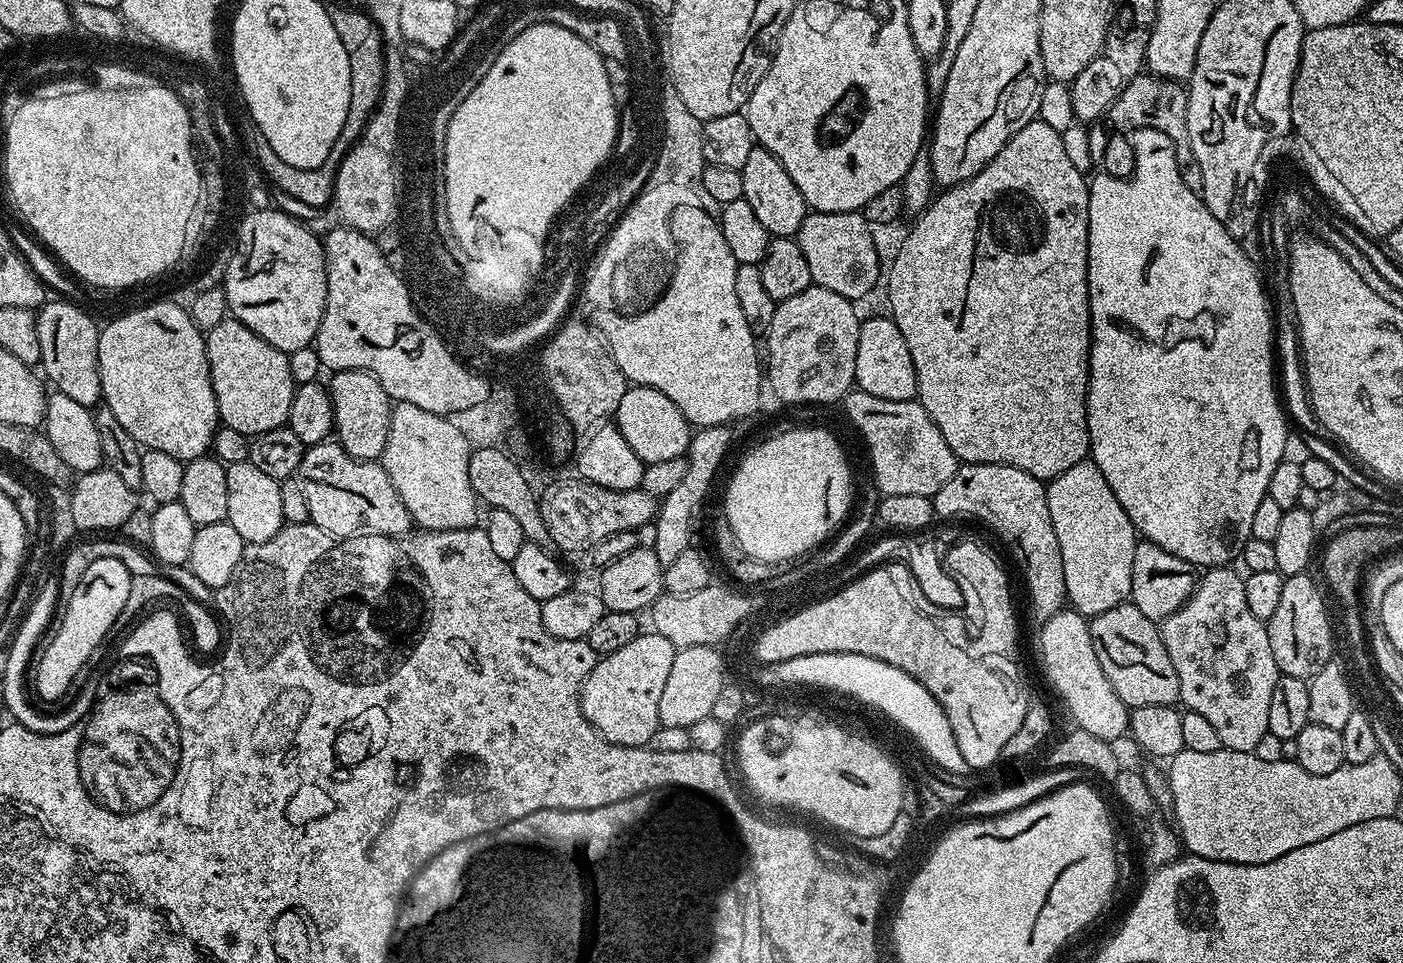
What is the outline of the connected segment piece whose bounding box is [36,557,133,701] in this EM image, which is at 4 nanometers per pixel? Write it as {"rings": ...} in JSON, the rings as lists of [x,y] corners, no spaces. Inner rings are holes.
{"rings":[[[106,557],[91,563],[82,578],[74,586],[68,604],[63,605],[61,625],[54,640],[44,648],[36,667],[36,692],[44,700],[61,700],[78,677],[85,671],[88,659],[96,652],[96,647],[114,629],[114,621],[126,606],[132,581],[130,570],[126,570],[117,558]]]}

